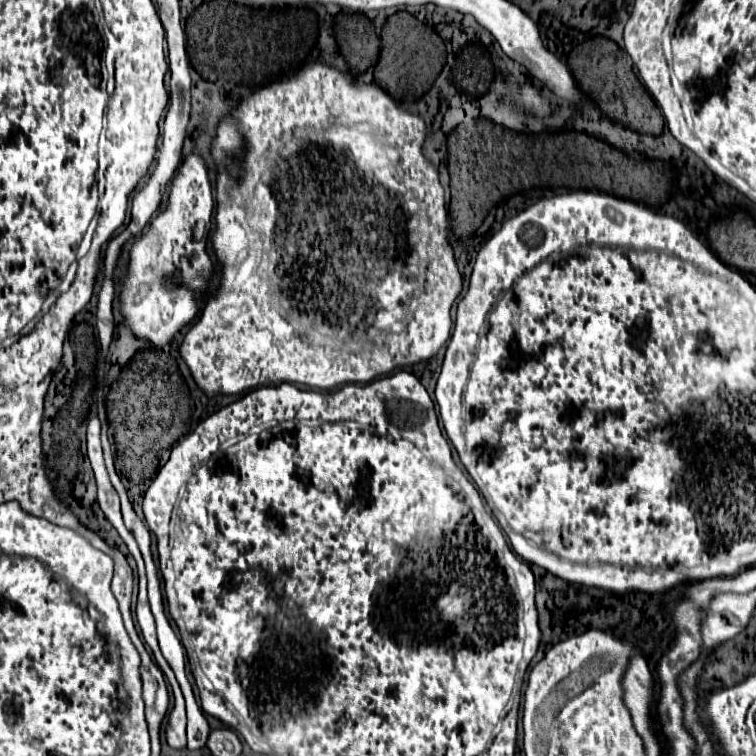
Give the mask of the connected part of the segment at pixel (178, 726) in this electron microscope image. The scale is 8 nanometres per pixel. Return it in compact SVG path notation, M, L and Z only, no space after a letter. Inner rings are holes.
M171 677L171 685L173 685L173 695L175 695L175 705L167 717L165 737L167 737L169 747L183 749L187 745L187 741L185 741L185 701L183 701L181 689L173 677Z

